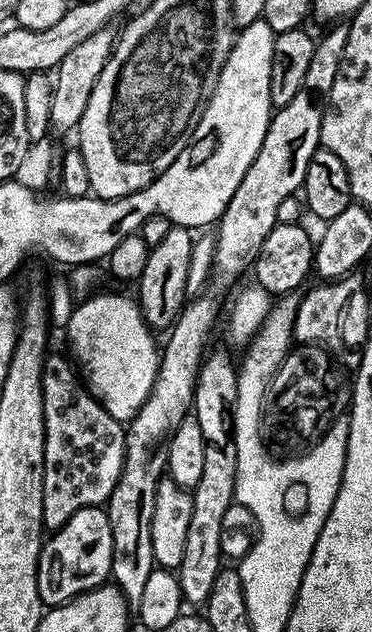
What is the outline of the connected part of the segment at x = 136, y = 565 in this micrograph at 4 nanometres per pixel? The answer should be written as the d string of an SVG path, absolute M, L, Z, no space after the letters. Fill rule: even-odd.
M337 22L329 26L324 36L319 36L314 57L310 57L310 66L306 69L306 77L302 77L302 89L294 93L290 105L279 108L268 122L266 137L262 141L262 149L258 149L258 157L246 169L246 177L242 177L242 185L234 189L234 197L230 197L230 205L222 213L222 217L215 224L214 242L212 244L212 268L208 270L208 278L203 287L195 292L180 308L176 322L167 332L168 340L163 340L160 351L160 368L154 377L154 383L146 401L138 409L138 413L128 420L124 432L124 464L118 477L118 483L114 485L114 491L110 493L106 504L108 520L110 521L110 533L112 534L112 574L111 582L124 595L129 605L139 605L142 601L142 592L150 573L154 569L156 558L150 545L150 521L154 515L154 493L160 480L166 471L166 452L168 441L178 429L178 425L192 410L192 398L196 388L196 375L200 372L200 364L204 362L208 343L208 334L216 325L216 317L220 313L220 298L231 292L241 282L240 274L251 268L258 257L258 249L262 249L262 241L270 237L270 229L276 227L276 214L278 205L286 198L295 196L304 186L306 177L306 165L310 165L310 157L320 147L320 130L322 129L322 117L324 108L328 106L330 89L334 89L334 77L338 77L338 69L342 61L342 53L346 49L348 40L348 23Z

